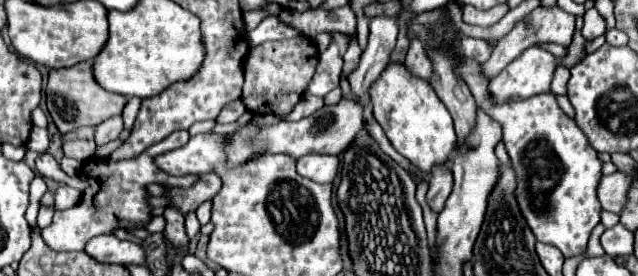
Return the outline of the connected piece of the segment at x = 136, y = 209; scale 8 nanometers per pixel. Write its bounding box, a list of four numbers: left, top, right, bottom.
[41,130,196,250]

